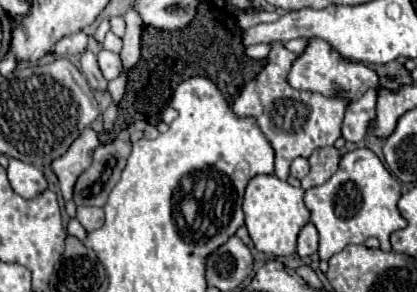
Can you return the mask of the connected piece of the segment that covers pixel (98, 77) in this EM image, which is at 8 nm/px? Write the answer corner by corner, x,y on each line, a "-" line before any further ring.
86,50
84,54
82,54
82,58
80,58
80,70
82,70
82,74
86,76
86,80
88,80
88,84
92,86
92,88
96,88
96,90
106,90
106,80
104,80
104,76
102,76
102,72
100,72
100,68
98,68
98,62
96,62
96,54
94,52
90,52
90,50

